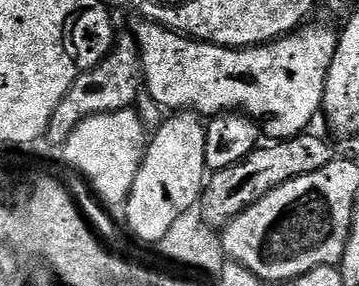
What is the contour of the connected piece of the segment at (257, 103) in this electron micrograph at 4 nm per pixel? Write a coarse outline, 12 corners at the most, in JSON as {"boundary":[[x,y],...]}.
{"boundary":[[143,20],[163,110],[258,118],[271,142],[323,107],[339,41],[311,23],[222,48]]}

